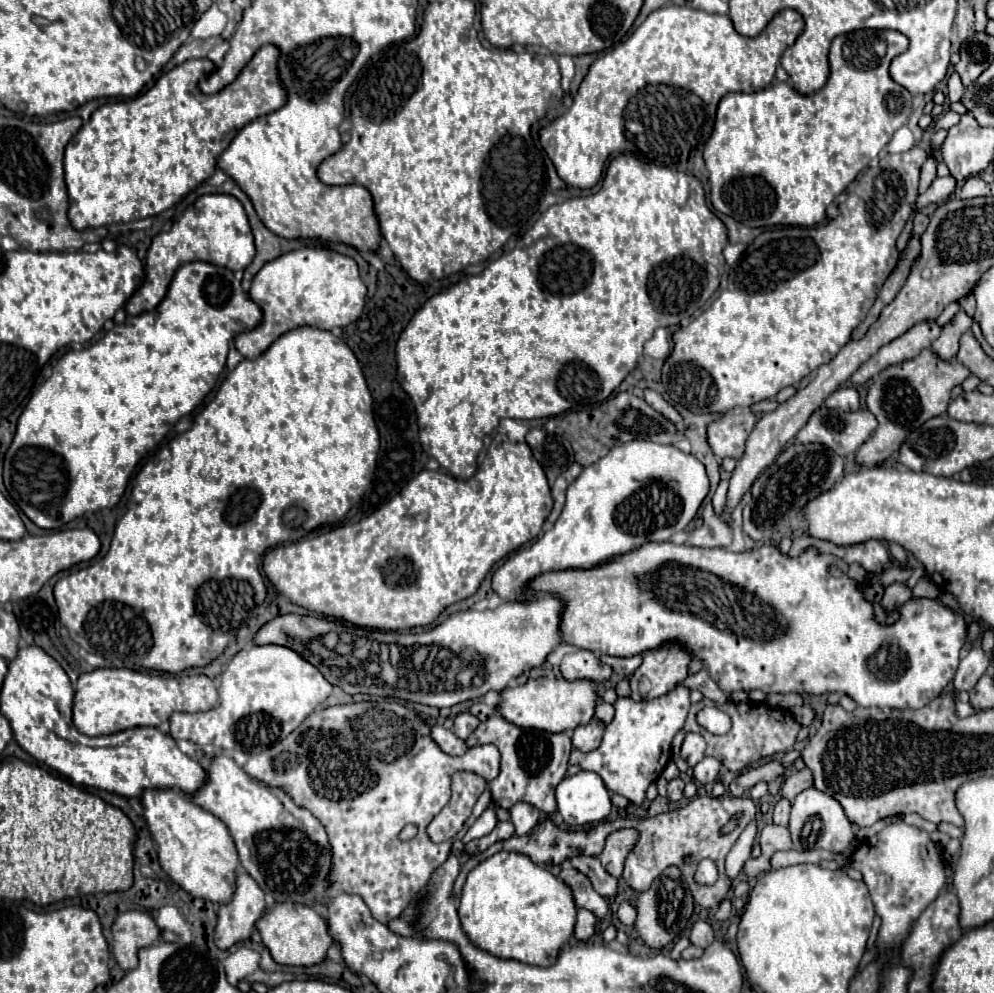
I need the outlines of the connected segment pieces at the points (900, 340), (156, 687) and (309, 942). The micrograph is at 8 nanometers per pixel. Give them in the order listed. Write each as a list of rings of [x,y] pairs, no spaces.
[[[928,319],[928,321],[916,323],[894,341],[882,345],[876,355],[872,355],[866,363],[862,363],[858,371],[850,377],[850,383],[854,385],[866,383],[874,373],[880,373],[882,369],[886,369],[886,365],[896,365],[898,361],[916,357],[922,349],[930,347],[938,335],[940,335],[940,325],[936,321]]]
[[[94,669],[90,673],[82,673],[76,681],[74,725],[84,735],[112,735],[142,725],[160,727],[176,711],[198,713],[198,711],[210,711],[216,705],[218,705],[218,691],[206,675],[182,675],[180,679],[176,679],[172,675],[150,675],[132,669]]]
[[[276,903],[256,923],[256,927],[258,927],[262,941],[270,949],[272,959],[280,965],[298,965],[298,967],[318,965],[326,959],[326,951],[334,945],[334,939],[328,931],[328,923],[314,909],[310,909],[306,905]]]

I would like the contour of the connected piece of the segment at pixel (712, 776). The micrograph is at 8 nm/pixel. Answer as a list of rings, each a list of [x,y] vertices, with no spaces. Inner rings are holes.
[[[704,757],[696,767],[694,767],[694,779],[700,781],[702,785],[706,783],[714,783],[720,777],[720,767],[722,763],[714,757]]]

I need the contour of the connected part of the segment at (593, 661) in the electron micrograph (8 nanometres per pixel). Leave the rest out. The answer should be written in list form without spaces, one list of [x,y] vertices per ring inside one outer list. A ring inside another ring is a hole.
[[[578,649],[574,653],[564,655],[560,663],[560,671],[562,671],[562,677],[568,681],[592,679],[596,683],[606,681],[612,673],[608,665],[604,665],[592,651],[586,651],[586,649]]]

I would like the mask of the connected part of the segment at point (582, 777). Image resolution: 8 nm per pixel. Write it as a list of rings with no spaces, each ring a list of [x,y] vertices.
[[[580,771],[566,777],[556,789],[558,813],[568,825],[586,825],[608,819],[612,811],[610,791],[598,773]]]

